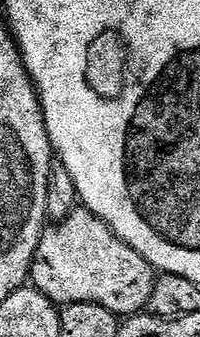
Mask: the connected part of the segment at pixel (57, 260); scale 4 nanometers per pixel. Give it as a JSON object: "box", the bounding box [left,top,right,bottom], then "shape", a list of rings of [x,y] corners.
{"box":[35,209,153,317],"shape":[[[74,209],[66,219],[50,226],[41,237],[35,257],[53,257],[53,273],[73,273],[57,275],[57,285],[63,277],[73,281],[73,285],[65,283],[65,291],[59,291],[67,293],[67,303],[98,303],[118,316],[128,317],[144,312],[153,295],[153,264],[89,209]]]}

